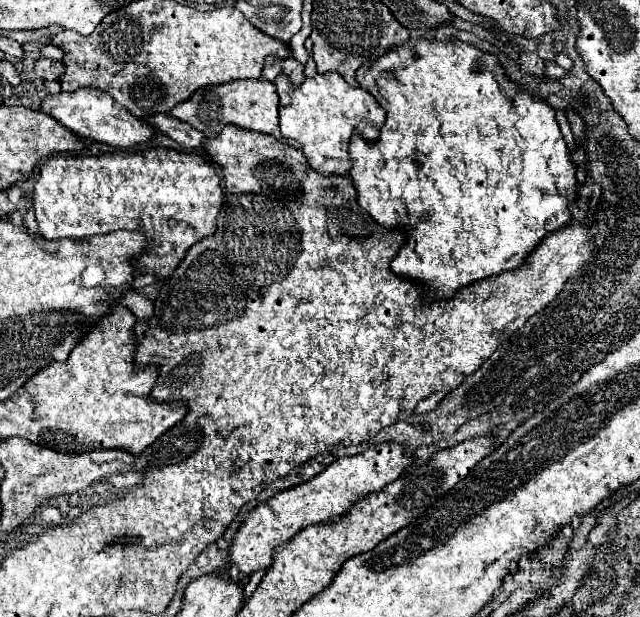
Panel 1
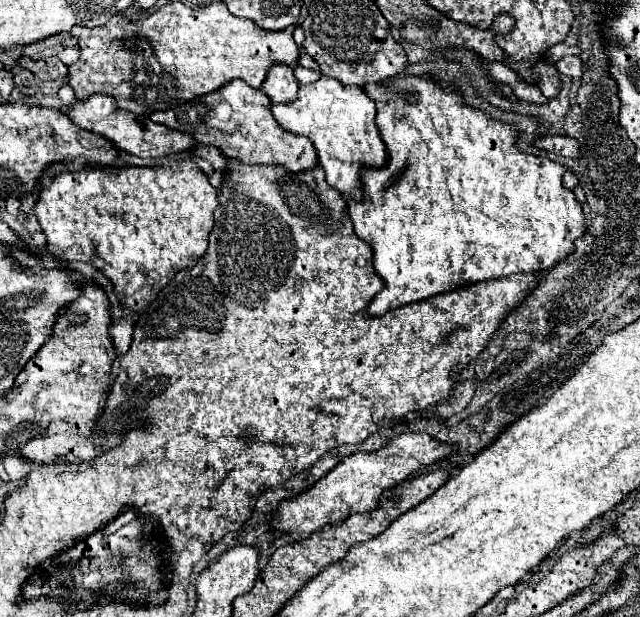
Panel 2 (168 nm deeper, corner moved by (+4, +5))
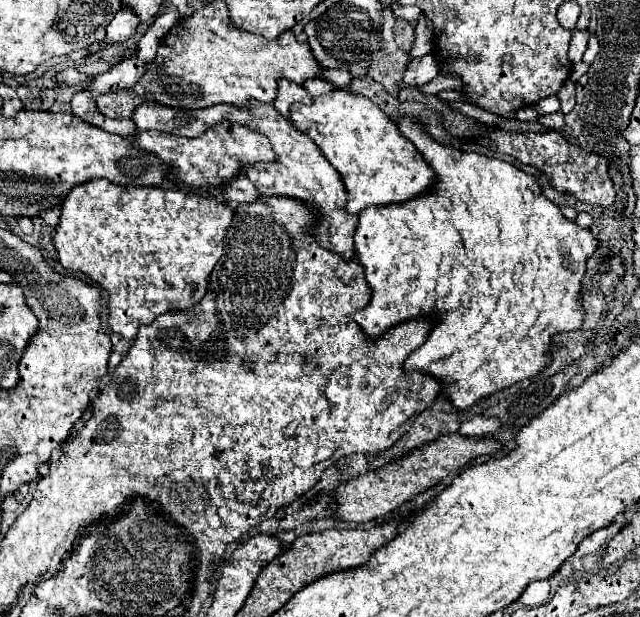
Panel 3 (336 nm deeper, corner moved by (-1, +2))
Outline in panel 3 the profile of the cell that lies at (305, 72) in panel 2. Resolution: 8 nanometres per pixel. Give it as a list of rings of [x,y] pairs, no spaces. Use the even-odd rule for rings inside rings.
[[[311,79],[307,85],[303,85],[305,87],[305,91],[309,93],[309,95],[313,95],[313,97],[319,97],[319,95],[323,95],[323,93],[329,93],[329,91],[333,91],[335,87],[333,85],[329,85],[327,81],[323,81],[323,79]]]

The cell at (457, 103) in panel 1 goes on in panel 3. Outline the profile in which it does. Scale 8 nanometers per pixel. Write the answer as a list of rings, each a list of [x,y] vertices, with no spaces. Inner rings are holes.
[[[403,117],[397,123],[399,131],[403,137],[407,137],[417,151],[425,157],[425,161],[431,165],[431,169],[435,169],[437,173],[437,183],[435,187],[421,197],[415,197],[411,203],[403,203],[403,205],[387,205],[387,207],[367,207],[363,213],[359,213],[359,225],[355,231],[355,251],[357,251],[357,259],[365,269],[365,279],[367,285],[373,291],[373,297],[369,301],[369,305],[365,309],[359,309],[357,313],[353,313],[351,317],[361,325],[363,333],[375,341],[385,333],[387,329],[403,323],[403,321],[411,321],[411,319],[419,319],[419,317],[431,317],[433,329],[427,337],[427,341],[415,349],[403,363],[403,369],[407,373],[411,371],[419,371],[419,373],[427,373],[431,377],[435,377],[441,383],[443,395],[447,397],[447,401],[453,405],[455,411],[465,411],[473,405],[479,405],[483,399],[487,399],[489,395],[521,381],[527,377],[533,377],[537,373],[541,373],[547,365],[551,365],[553,357],[551,353],[551,337],[557,333],[569,333],[569,331],[577,331],[583,325],[583,317],[585,317],[585,309],[581,305],[581,279],[585,275],[585,265],[587,259],[595,253],[597,249],[597,239],[591,235],[589,229],[581,229],[575,221],[569,221],[563,217],[561,209],[551,203],[549,199],[545,199],[541,195],[541,189],[537,185],[537,179],[529,173],[523,173],[521,169],[517,169],[515,165],[507,163],[507,161],[499,161],[499,159],[489,159],[485,155],[479,153],[461,153],[453,147],[443,147],[439,143],[435,143],[425,131],[423,125],[419,121],[413,121],[411,117]]]

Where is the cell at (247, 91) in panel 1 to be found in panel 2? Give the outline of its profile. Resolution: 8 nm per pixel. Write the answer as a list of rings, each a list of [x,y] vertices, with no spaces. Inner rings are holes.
[[[232,80],[228,86],[222,86],[210,94],[200,96],[200,102],[186,102],[182,106],[164,110],[164,112],[154,112],[150,116],[150,120],[164,124],[168,128],[174,128],[178,132],[186,132],[196,136],[196,142],[202,144],[214,144],[216,148],[220,148],[224,152],[224,156],[228,158],[238,158],[244,164],[284,164],[288,170],[292,172],[300,172],[300,170],[308,170],[316,164],[316,154],[312,148],[312,142],[304,136],[294,136],[290,132],[286,132],[278,122],[274,122],[274,116],[270,114],[270,98],[256,88],[246,86],[246,82],[242,80]]]

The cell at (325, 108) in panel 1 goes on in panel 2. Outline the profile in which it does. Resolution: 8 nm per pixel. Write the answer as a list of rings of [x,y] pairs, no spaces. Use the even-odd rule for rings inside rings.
[[[322,76],[312,84],[300,86],[294,102],[272,104],[272,114],[284,130],[310,138],[330,186],[354,200],[362,200],[360,168],[382,166],[386,162],[386,146],[374,122],[376,104],[360,86],[344,86],[334,78]]]

